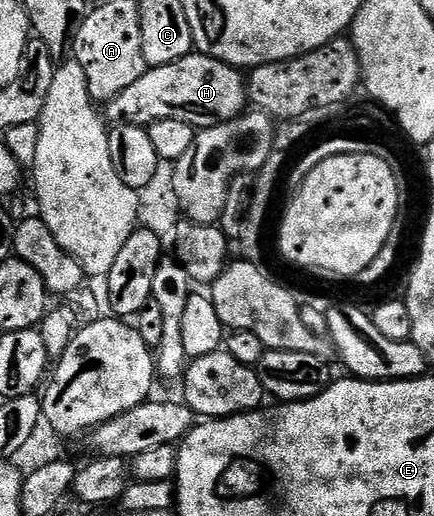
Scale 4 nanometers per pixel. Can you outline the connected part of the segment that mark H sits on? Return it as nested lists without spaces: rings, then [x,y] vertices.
[[[193,52],[186,56],[182,56],[182,60],[174,60],[174,64],[162,64],[161,66],[153,66],[145,69],[144,74],[142,76],[138,76],[138,80],[134,80],[134,84],[130,84],[130,88],[126,88],[122,92],[118,92],[118,96],[116,98],[112,98],[108,103],[106,103],[106,110],[108,110],[108,114],[106,112],[106,118],[109,123],[119,124],[122,126],[143,126],[146,128],[150,123],[157,122],[158,120],[186,120],[186,124],[190,124],[197,128],[203,128],[206,126],[217,126],[223,122],[229,122],[230,120],[240,117],[241,114],[245,113],[248,105],[249,100],[246,78],[245,75],[237,69],[237,67],[226,64],[217,58],[211,58],[208,54]]]

